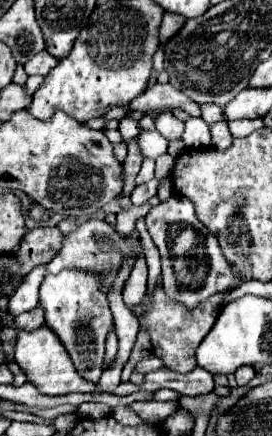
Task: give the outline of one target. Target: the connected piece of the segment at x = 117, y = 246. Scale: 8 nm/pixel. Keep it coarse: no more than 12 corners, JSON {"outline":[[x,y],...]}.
{"outline":[[89,219],[65,235],[47,273],[65,267],[111,273],[141,245],[103,219]]}

